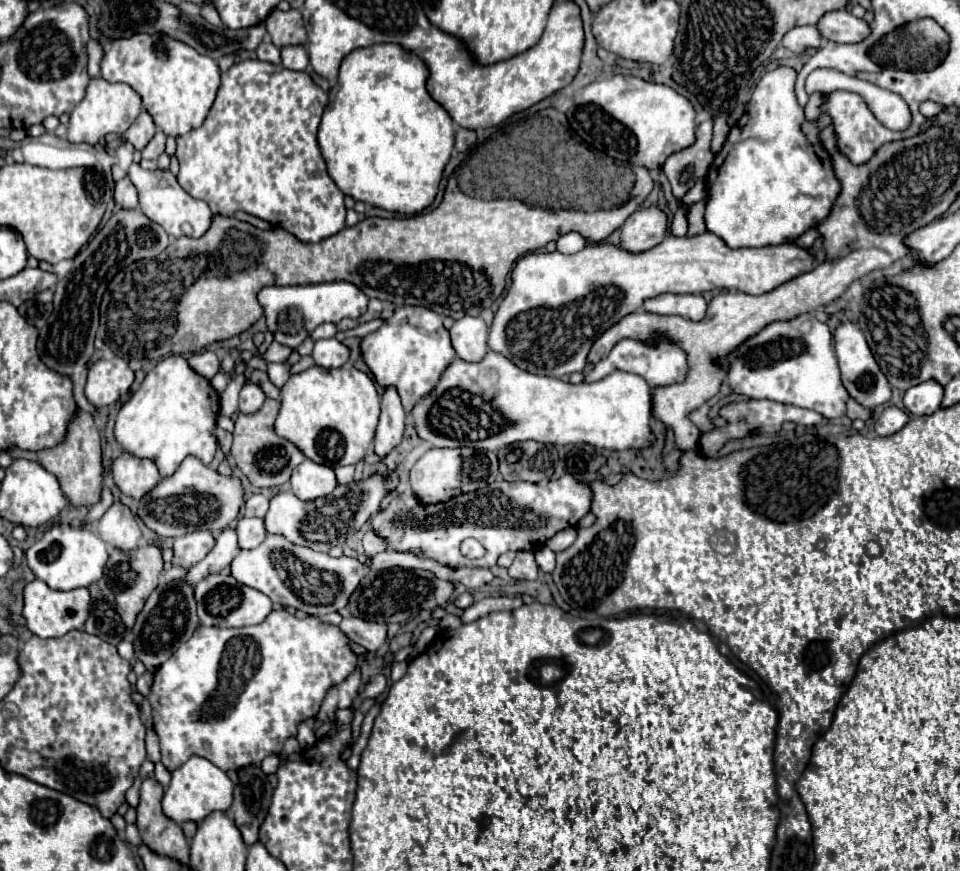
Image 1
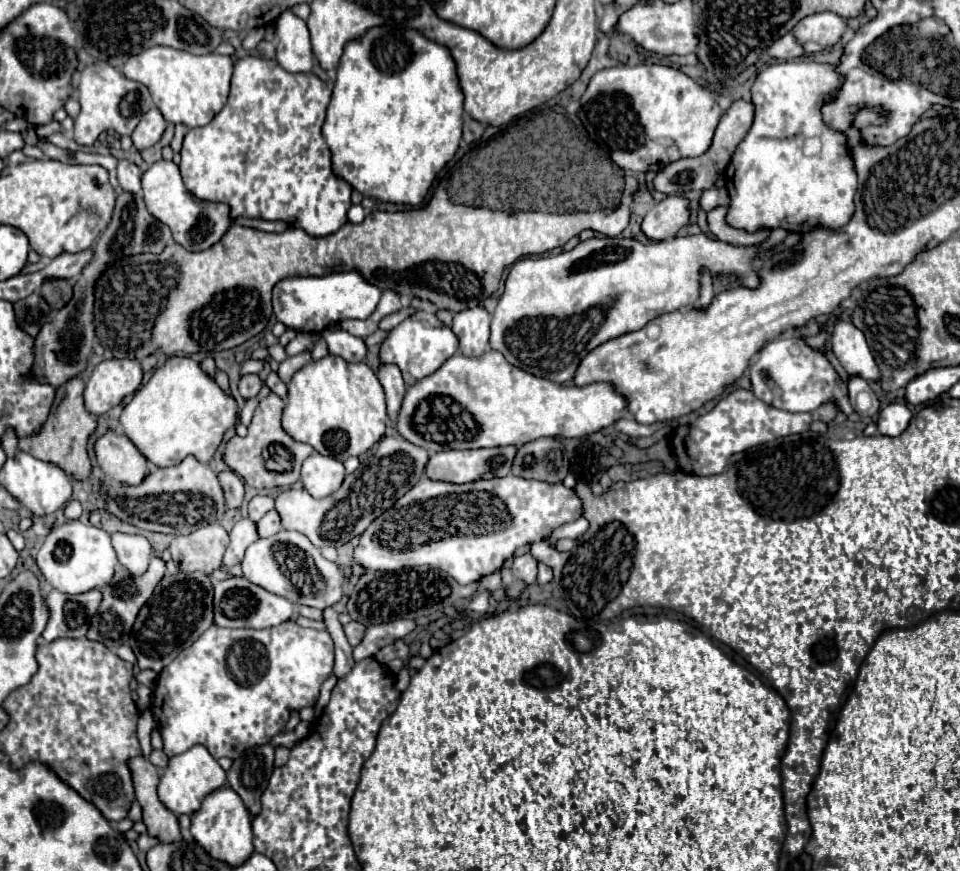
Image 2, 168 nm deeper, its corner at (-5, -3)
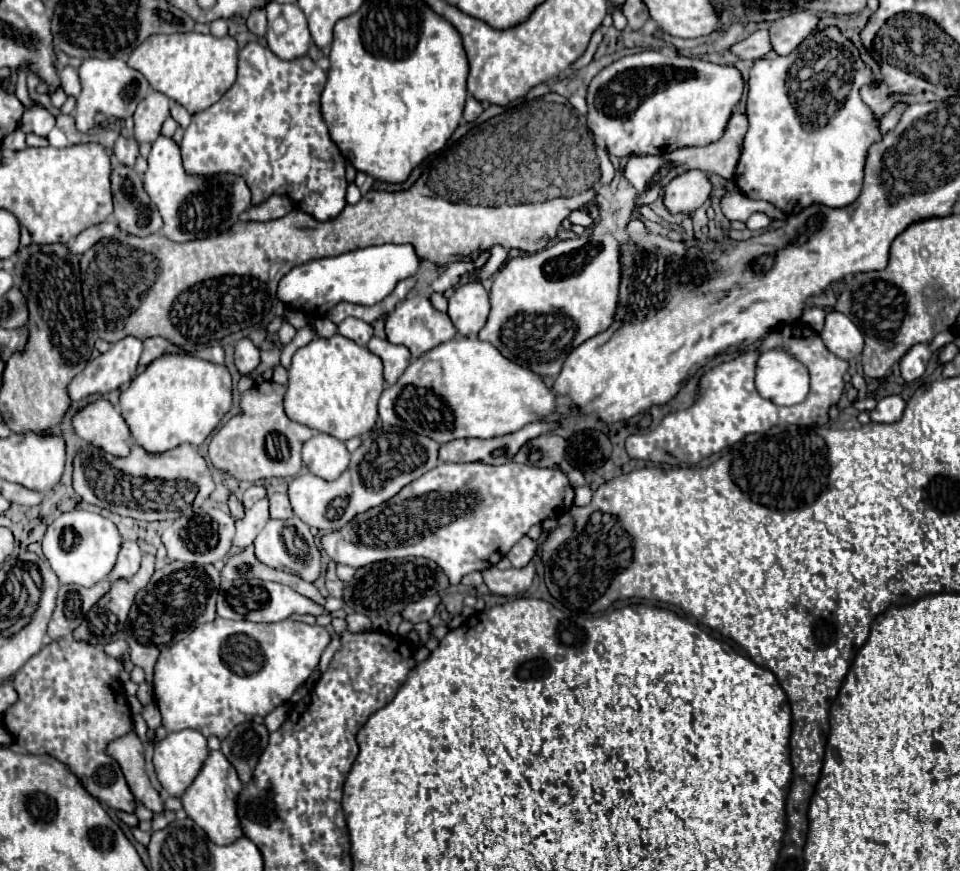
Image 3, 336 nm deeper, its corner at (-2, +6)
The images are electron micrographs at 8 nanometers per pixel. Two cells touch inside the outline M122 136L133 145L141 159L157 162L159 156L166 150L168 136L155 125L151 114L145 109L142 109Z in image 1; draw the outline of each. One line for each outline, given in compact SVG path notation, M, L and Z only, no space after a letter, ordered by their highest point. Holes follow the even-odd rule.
M142 109L142 112L139 113L139 116L131 123L129 129L122 136L124 140L133 145L138 153L149 144L157 130L158 127L155 125L151 114L147 110Z
M158 128L149 144L138 152L139 158L157 162L159 156L166 150L167 138L168 136L166 136L165 132L161 128Z

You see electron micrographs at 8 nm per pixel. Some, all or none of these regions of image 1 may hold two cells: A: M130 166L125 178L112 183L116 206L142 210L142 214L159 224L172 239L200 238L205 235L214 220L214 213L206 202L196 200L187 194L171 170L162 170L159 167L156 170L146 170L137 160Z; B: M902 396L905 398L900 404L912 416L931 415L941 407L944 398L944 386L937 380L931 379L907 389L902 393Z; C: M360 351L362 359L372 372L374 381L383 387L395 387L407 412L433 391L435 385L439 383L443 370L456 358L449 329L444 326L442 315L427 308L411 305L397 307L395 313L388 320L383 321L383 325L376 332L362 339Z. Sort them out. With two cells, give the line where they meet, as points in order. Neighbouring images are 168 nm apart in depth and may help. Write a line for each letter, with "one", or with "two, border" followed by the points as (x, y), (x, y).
A: two, border (127, 174), (137, 192), (138, 208)
B: one
C: one

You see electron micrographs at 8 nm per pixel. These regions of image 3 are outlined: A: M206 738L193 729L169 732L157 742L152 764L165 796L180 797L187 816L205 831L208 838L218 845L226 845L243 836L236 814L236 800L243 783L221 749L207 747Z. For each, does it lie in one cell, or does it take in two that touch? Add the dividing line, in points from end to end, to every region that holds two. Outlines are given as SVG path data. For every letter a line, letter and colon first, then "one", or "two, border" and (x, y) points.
A: two, border (209, 749), (205, 753), (204, 760), (196, 776), (180, 797)

